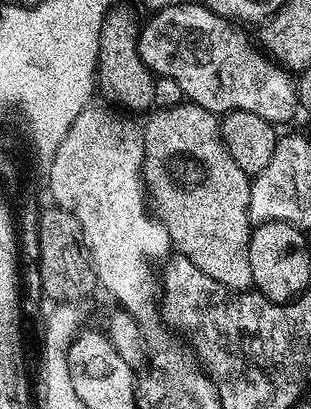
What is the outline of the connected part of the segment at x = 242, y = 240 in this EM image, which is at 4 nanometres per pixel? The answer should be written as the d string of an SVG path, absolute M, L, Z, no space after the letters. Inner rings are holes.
M183 102L176 105L175 108L164 108L155 111L154 117L150 120L150 129L145 129L144 135L146 138L146 160L142 164L142 175L144 186L148 191L149 197L158 203L161 219L164 221L167 228L170 230L170 241L175 249L179 248L188 259L195 265L197 271L203 272L208 278L212 278L216 282L220 282L225 288L231 292L245 292L254 283L252 278L252 262L248 258L248 250L250 249L250 234L252 225L249 220L249 194L251 177L247 176L244 170L240 170L240 166L236 166L236 162L232 162L232 154L228 154L228 150L222 141L222 130L220 120L215 113L204 110L199 104L191 104Z

